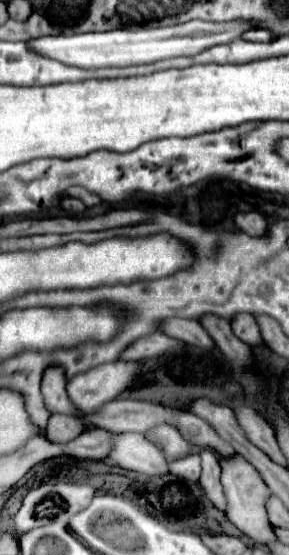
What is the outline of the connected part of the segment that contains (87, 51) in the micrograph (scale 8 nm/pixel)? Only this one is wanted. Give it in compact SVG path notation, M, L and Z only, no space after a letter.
M190 20L184 24L162 26L162 28L146 28L135 30L133 27L116 28L105 32L86 32L70 34L44 34L42 38L30 40L30 48L60 60L68 66L78 68L106 68L106 66L132 66L132 64L150 64L166 58L176 56L194 56L204 52L212 46L230 42L240 38L244 32L252 30L254 26L248 20L230 20L230 22L204 22L204 20Z

